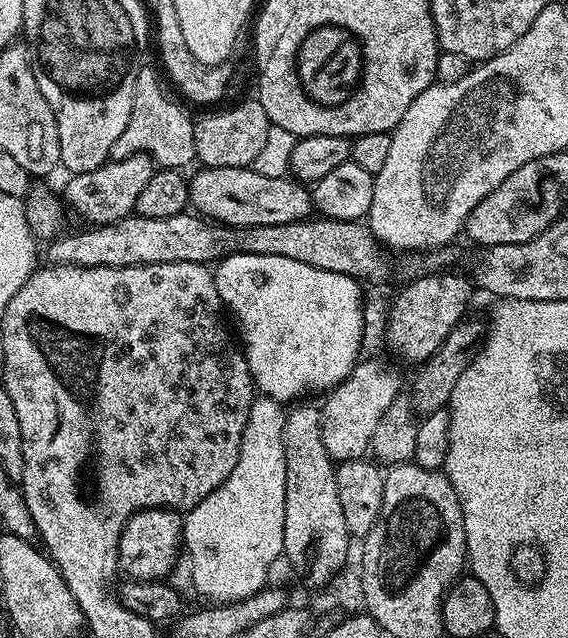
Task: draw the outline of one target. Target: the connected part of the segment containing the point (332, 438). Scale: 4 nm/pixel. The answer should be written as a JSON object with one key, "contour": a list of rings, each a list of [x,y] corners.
{"contour":[[[367,358],[358,361],[352,372],[324,395],[325,406],[320,407],[323,444],[329,457],[337,464],[361,460],[370,453],[375,428],[383,412],[387,412],[391,400],[395,400],[403,390],[401,378],[391,363]]]}

